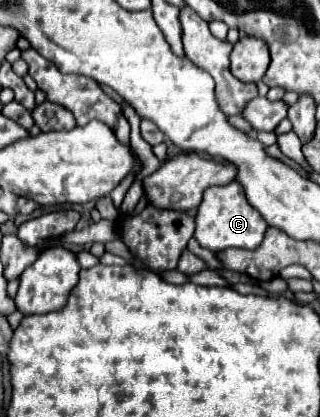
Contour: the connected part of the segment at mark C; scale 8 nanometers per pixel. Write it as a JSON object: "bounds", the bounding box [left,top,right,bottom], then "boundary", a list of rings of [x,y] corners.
{"bounds":[194,182,268,252],"boundary":[[[232,182],[226,186],[212,186],[204,192],[204,200],[196,212],[196,232],[194,238],[200,246],[220,252],[226,248],[256,248],[260,246],[268,224],[260,216],[256,208],[252,208],[244,196],[244,188],[240,182]]]}

